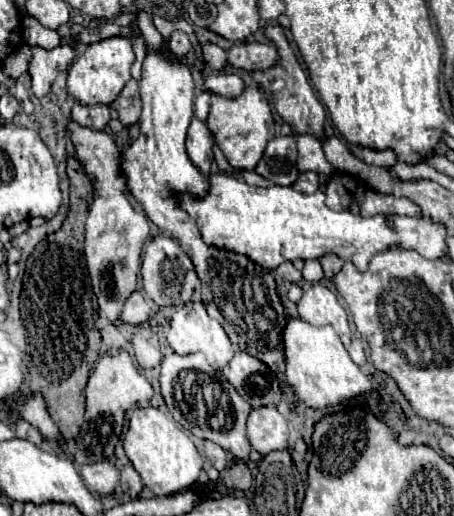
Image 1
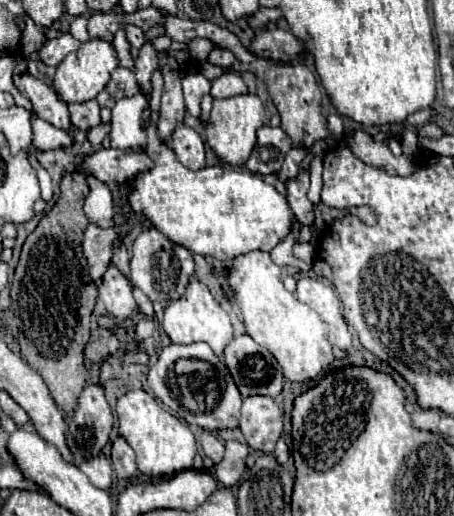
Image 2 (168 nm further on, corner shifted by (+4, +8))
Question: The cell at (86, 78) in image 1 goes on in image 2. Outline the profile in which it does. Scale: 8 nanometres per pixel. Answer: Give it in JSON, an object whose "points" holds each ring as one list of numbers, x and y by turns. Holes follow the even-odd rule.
{"points":[[90,40,90,42,82,44,76,52,68,54,58,64,52,88,56,90,60,100,64,100,68,104,70,102,88,102,92,98,96,98,96,94,108,84,110,74,116,66,118,66,118,56,116,56,114,46,104,42,104,40]]}

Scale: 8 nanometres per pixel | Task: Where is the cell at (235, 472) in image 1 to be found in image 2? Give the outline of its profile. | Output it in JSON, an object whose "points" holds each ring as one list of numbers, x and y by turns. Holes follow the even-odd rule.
{"points":[[228,440,226,442,226,454,224,460,216,466,214,474,224,486,236,486,244,474,246,468,246,456,248,456,248,446,238,442,238,440]]}

